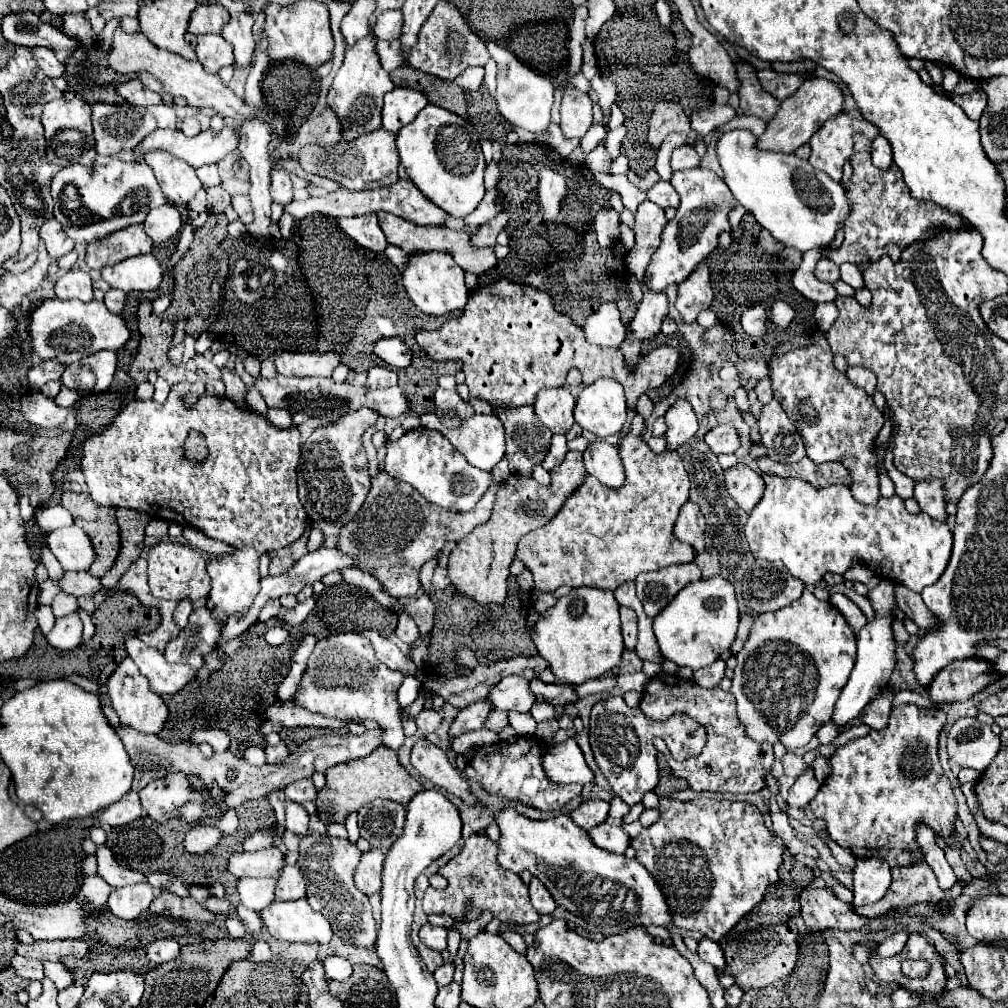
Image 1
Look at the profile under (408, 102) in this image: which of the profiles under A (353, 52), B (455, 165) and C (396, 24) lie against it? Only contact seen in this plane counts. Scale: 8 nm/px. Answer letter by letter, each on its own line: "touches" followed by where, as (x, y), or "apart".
A: touches (381, 105)
B: touches (414, 118)
C: apart

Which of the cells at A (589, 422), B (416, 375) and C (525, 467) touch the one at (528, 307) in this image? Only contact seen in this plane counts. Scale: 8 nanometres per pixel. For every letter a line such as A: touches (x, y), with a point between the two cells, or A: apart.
A: touches (618, 383)
B: touches (444, 361)
C: touches (511, 406)

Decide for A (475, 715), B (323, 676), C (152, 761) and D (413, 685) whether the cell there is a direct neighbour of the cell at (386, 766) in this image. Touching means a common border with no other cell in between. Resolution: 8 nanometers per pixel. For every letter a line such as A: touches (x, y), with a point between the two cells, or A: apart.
A: apart
B: touches (389, 748)
C: touches (352, 759)
D: apart

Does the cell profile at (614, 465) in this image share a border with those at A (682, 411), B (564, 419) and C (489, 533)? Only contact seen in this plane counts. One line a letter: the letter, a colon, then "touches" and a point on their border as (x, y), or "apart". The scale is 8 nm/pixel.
A: apart
B: apart
C: touches (583, 462)

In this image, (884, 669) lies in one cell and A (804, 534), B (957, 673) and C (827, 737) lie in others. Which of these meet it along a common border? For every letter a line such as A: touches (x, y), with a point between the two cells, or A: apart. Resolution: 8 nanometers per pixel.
A: touches (888, 578)
B: apart
C: touches (837, 724)

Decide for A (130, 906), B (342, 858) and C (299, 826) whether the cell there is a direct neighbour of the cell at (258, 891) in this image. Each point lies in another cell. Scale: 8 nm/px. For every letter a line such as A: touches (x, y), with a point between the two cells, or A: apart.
A: apart
B: apart
C: apart

